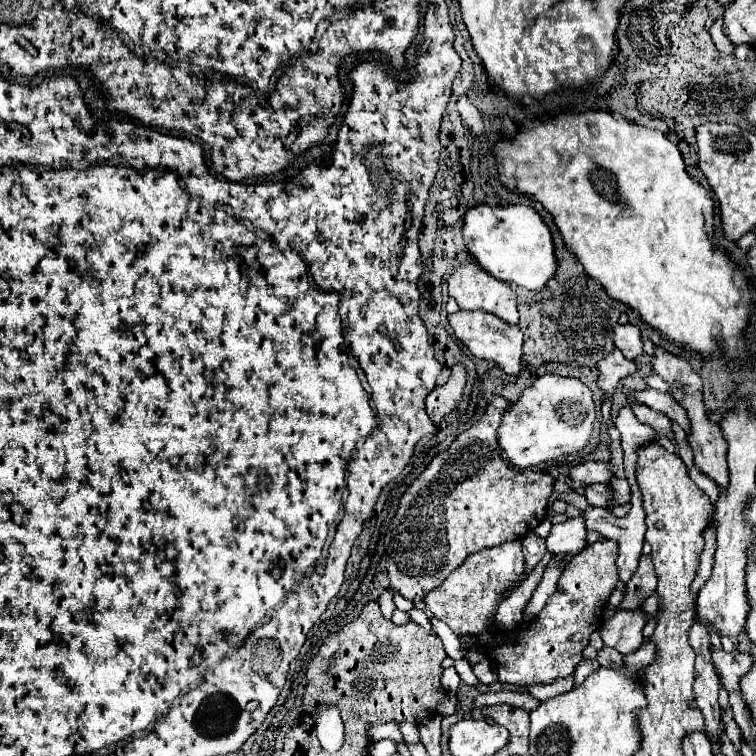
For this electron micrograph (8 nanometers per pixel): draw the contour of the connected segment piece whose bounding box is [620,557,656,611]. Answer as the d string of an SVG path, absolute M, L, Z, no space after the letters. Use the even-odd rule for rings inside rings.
M642 557L638 571L626 583L626 595L620 603L622 611L638 611L640 605L654 593L656 587L656 571L652 569L650 557Z

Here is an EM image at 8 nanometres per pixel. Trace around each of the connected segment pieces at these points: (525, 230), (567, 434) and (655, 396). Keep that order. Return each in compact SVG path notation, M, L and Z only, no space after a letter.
M480 203L468 207L464 213L462 237L468 253L478 261L478 265L504 283L540 291L556 273L558 263L550 231L542 217L528 205L490 207Z
M542 375L522 391L518 401L506 407L496 437L506 459L518 469L528 469L584 449L592 435L594 419L592 391L580 379Z
M646 387L642 391L632 391L630 393L636 401L648 405L650 409L654 411L660 411L664 413L666 417L670 417L674 423L678 423L684 431L688 431L688 417L684 413L684 409L680 405L676 405L676 401L672 401L672 395L670 393L662 393L662 391L656 391L652 387Z

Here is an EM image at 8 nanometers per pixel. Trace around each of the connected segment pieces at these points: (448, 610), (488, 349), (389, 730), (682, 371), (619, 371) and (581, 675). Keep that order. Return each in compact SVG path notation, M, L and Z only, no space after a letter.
M520 541L502 543L484 551L472 553L468 561L464 561L458 569L454 569L442 581L442 585L426 593L424 603L434 613L434 617L442 619L456 635L478 637L482 629L492 621L500 593L510 583L514 583L522 571L524 571L524 555L522 555Z
M458 311L448 315L448 319L454 335L474 357L494 361L506 375L518 375L522 371L522 331L516 325L502 323L496 315L486 311Z
M374 723L368 727L366 731L370 741L380 741L380 739L394 739L394 741L402 741L402 735L398 731L396 723Z
M654 347L652 371L656 371L666 383L684 381L688 389L702 389L702 379L692 371L690 363L684 357L678 357L662 347Z
M618 349L604 355L600 363L596 363L596 367L598 367L598 389L602 391L602 401L612 401L618 381L636 371L636 365L628 361Z
M594 659L594 661L582 661L578 667L576 667L576 681L584 681L588 675L592 675L592 673L596 673L596 669L600 669L600 665L598 665L598 661Z

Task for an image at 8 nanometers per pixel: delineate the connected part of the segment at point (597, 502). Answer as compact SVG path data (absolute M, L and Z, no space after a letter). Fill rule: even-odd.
M588 485L584 497L592 507L606 507L610 501L610 491L606 485Z

